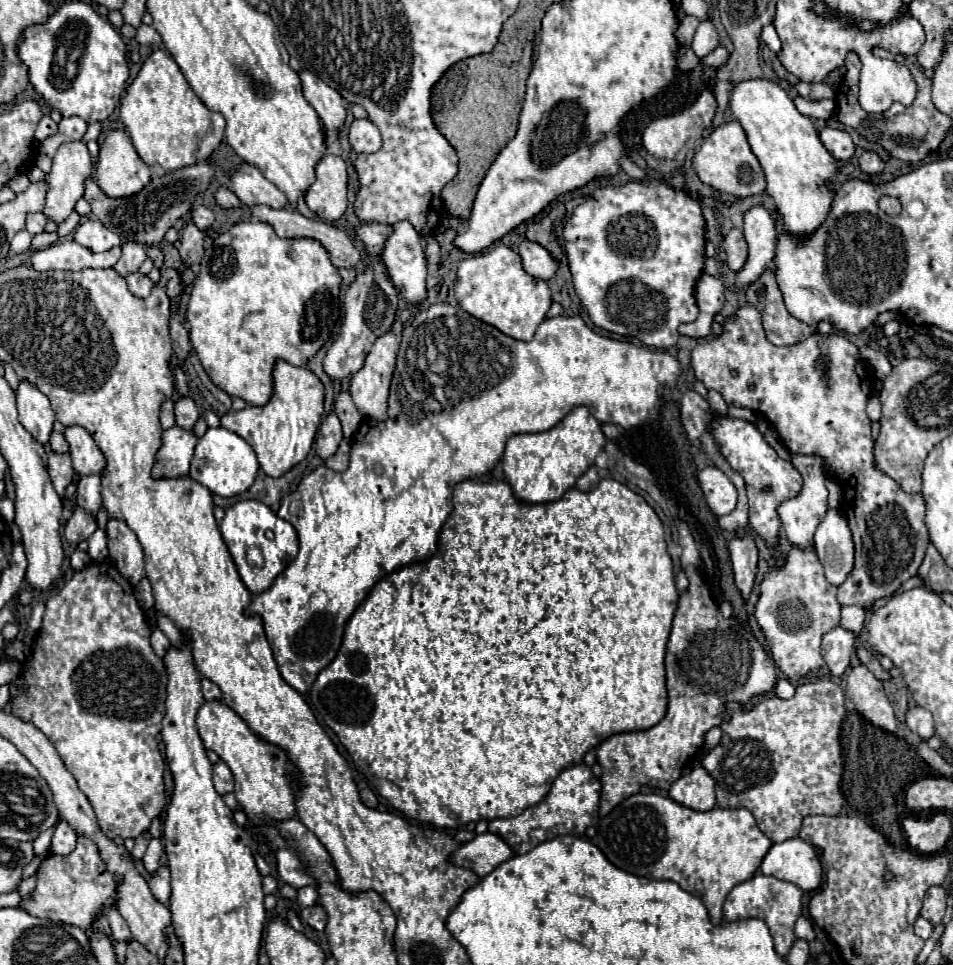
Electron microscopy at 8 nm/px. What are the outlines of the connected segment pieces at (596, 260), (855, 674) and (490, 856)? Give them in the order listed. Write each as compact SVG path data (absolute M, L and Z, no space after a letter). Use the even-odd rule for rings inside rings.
M628 181L618 187L600 187L590 199L580 203L564 225L566 257L578 299L588 309L592 323L610 333L640 339L648 347L668 349L676 345L682 323L698 317L694 295L696 281L704 273L706 221L700 205L684 191L672 189L666 181Z
M856 665L846 673L845 696L854 703L856 711L872 725L894 733L898 723L882 683L868 671L866 665Z
M492 833L476 835L470 843L464 843L456 855L452 855L452 863L458 867L472 869L478 877L490 875L504 859L510 859L514 855L512 847Z

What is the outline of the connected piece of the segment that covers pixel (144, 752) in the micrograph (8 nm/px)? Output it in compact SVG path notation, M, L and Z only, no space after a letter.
M92 563L86 569L74 573L74 577L62 587L62 591L58 595L48 597L46 601L46 615L44 615L44 623L42 629L38 631L36 639L34 639L34 651L32 657L28 661L28 671L24 673L24 679L28 683L26 691L18 691L16 687L10 687L12 693L12 713L22 719L32 723L36 729L40 729L56 747L56 751L60 753L64 765L68 767L68 771L74 775L74 779L78 781L80 791L88 797L96 819L98 819L98 827L102 829L102 833L108 839L114 837L138 837L140 833L150 829L150 823L162 813L164 805L166 805L166 793L164 793L164 783L162 783L162 773L164 773L164 759L160 755L158 743L156 743L156 735L160 731L160 723L164 719L164 701L166 701L166 671L164 671L164 663L162 659L154 653L154 649L150 647L150 625L146 623L144 611L138 607L138 601L134 597L134 589L132 585L116 571L116 567L112 563Z

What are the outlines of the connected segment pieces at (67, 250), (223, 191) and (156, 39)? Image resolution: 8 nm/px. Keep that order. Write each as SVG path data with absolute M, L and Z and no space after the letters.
M60 241L50 245L44 251L36 251L24 263L34 271L54 271L54 269L70 269L80 271L84 267L114 267L120 259L122 249L112 247L104 253L92 253L86 247L78 245L76 241Z
M220 187L220 189L218 189L218 193L216 193L216 203L218 203L220 207L246 207L246 205L242 205L240 199L238 199L230 189L226 189L226 187Z
M140 25L136 29L136 41L140 45L160 45L162 43L158 31L154 27L150 27L150 25Z

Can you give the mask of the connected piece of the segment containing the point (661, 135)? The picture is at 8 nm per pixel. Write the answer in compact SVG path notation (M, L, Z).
M702 89L698 99L688 109L668 115L668 117L660 117L646 127L642 135L644 149L656 159L684 159L688 153L692 153L702 143L702 131L710 125L714 111L716 111L714 93L710 89Z

